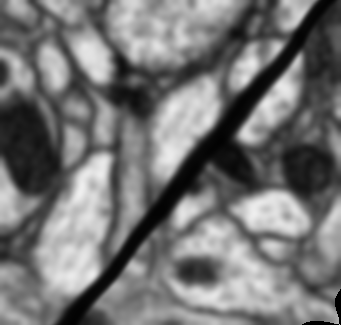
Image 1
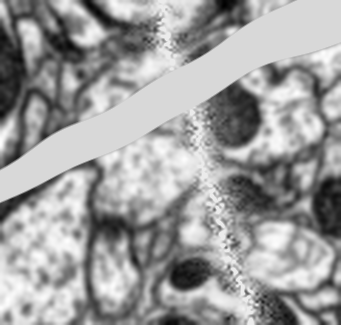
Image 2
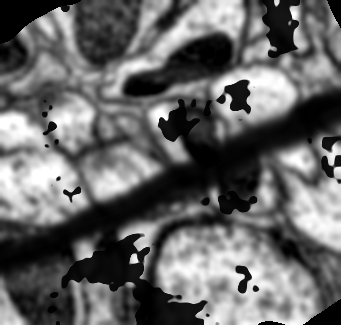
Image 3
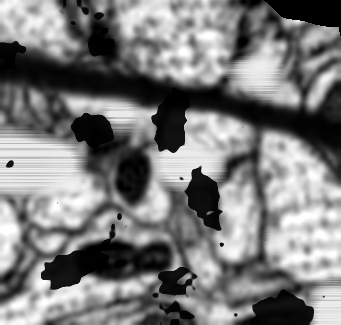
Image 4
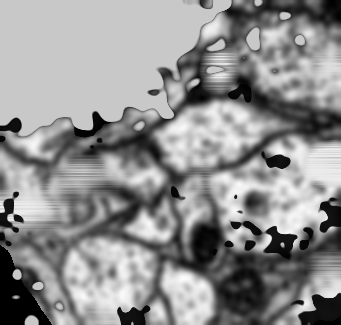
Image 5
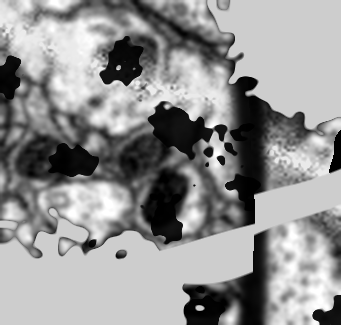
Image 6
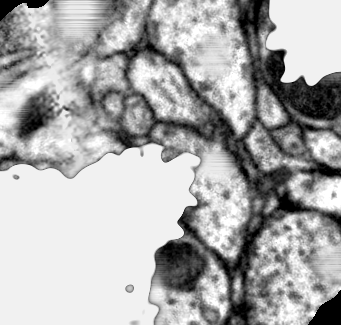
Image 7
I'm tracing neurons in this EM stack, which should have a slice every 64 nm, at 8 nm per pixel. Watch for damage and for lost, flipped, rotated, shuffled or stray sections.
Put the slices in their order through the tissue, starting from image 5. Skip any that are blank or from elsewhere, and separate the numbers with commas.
5, 1, 7, 4, 6, 2, 3

